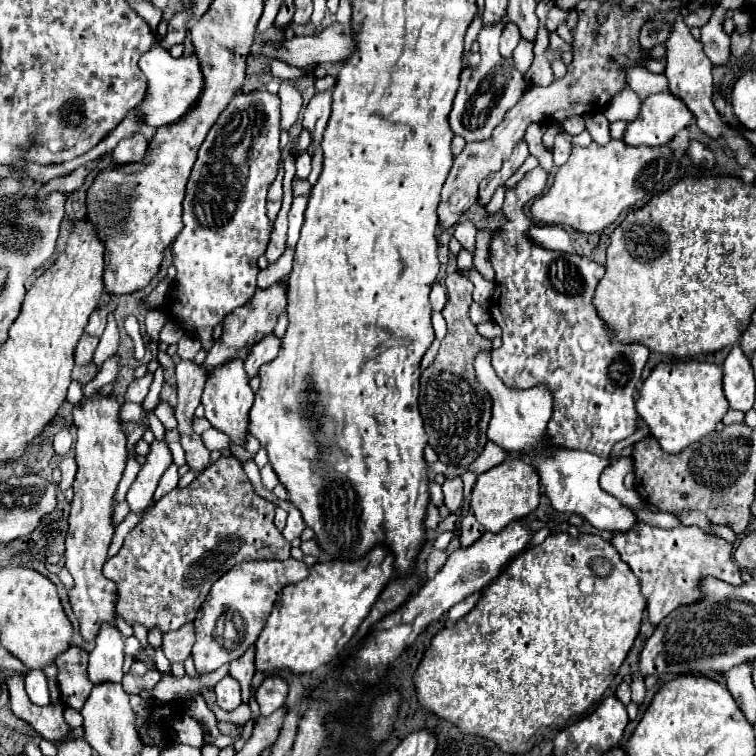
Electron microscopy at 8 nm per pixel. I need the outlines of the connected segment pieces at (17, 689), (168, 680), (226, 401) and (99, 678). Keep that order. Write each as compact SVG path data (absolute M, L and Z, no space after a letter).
M5 673L7 677L7 687L11 695L11 711L27 721L41 737L49 741L61 741L69 733L69 725L63 719L63 705L53 703L45 707L37 707L29 701L27 691L25 691L25 677L23 673Z
M223 665L219 671L207 673L207 675L197 675L197 677L175 677L171 673L163 673L161 681L151 689L151 691L143 691L141 697L145 701L155 699L155 701L173 701L173 699L191 699L195 695L199 695L201 689L213 689L213 685L217 681L221 681L225 675L229 673L229 665Z
M233 359L233 361L225 361L225 365L219 365L217 369L213 369L207 377L205 383L205 391L203 391L203 399L201 403L205 405L205 417L207 421L227 433L231 437L231 453L239 459L239 461L247 461L253 459L251 453L247 453L243 449L243 439L247 435L247 423L249 423L249 409L253 405L253 389L249 385L249 377L245 373L243 367L243 359Z
M111 623L101 625L95 649L89 653L89 679L93 683L121 681L125 661L125 635Z

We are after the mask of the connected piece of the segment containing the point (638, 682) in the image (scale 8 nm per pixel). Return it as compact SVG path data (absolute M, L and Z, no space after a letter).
M634 672L630 687L631 687L631 692L632 692L631 700L635 701L635 703L642 704L644 701L645 694L646 694L644 678L639 676L637 672Z

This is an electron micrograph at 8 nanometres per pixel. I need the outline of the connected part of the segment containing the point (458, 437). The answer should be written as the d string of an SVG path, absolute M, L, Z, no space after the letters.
M451 273L445 279L447 285L447 303L443 307L443 317L447 321L447 335L441 341L435 361L421 373L421 395L419 411L425 421L427 443L439 455L439 461L445 465L467 467L485 447L485 429L491 419L491 399L487 391L477 383L473 369L473 355L479 349L491 349L491 341L483 339L475 325L469 321L469 305L473 283L459 273Z

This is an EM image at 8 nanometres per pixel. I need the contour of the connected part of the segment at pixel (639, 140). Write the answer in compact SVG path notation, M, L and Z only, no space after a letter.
M667 93L649 95L639 111L639 117L627 125L625 143L629 145L667 145L681 129L693 121L693 113L685 109L681 97Z

